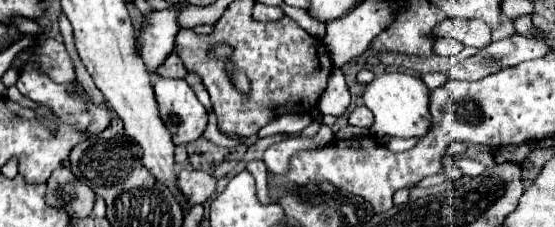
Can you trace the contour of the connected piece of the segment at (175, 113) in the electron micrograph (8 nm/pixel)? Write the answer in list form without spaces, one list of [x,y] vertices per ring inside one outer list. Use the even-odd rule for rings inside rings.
[[[158,77],[154,81],[154,91],[156,91],[160,117],[164,119],[166,127],[174,135],[176,145],[184,145],[184,143],[190,143],[190,141],[196,141],[198,137],[202,137],[202,133],[204,133],[204,129],[208,125],[208,113],[206,113],[204,105],[198,101],[198,97],[194,95],[192,87],[184,79]]]

